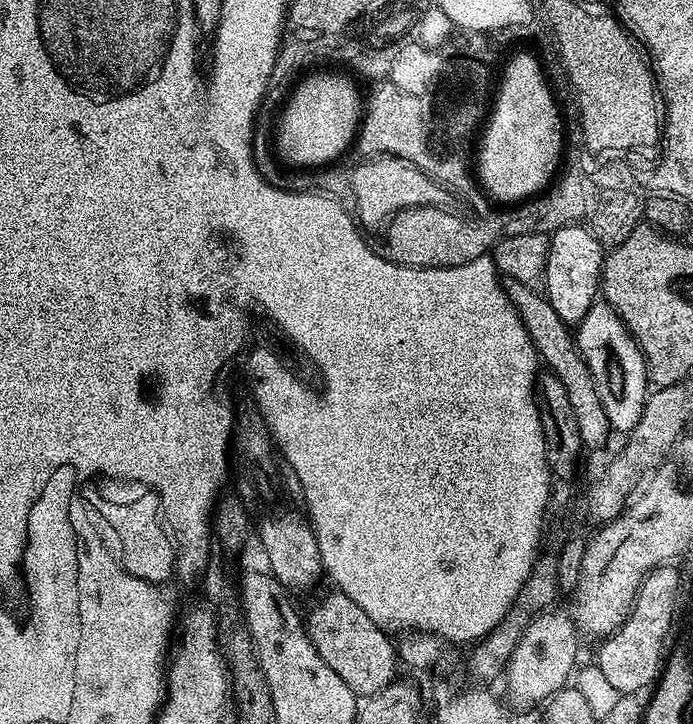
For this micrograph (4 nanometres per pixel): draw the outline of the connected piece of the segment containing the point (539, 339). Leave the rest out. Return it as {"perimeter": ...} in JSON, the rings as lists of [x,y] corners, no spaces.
{"perimeter":[[[504,276],[502,280],[504,292],[508,300],[518,310],[522,322],[532,339],[532,345],[536,348],[537,357],[544,360],[547,367],[566,386],[566,394],[570,398],[570,406],[574,406],[574,418],[578,421],[578,434],[582,434],[582,442],[585,449],[600,448],[608,440],[608,435],[613,431],[610,426],[610,418],[606,418],[606,410],[602,410],[602,398],[598,398],[598,390],[594,378],[590,374],[590,366],[580,353],[580,347],[576,345],[573,329],[562,318],[558,318],[554,306],[550,306],[547,296],[543,291],[530,285],[523,285],[510,276]]]}

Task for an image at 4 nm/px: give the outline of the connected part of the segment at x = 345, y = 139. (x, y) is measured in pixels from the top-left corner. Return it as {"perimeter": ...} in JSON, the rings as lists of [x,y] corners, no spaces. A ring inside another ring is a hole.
{"perimeter":[[[322,70],[308,74],[313,76],[305,75],[295,85],[297,88],[285,102],[280,118],[276,146],[279,154],[292,164],[331,165],[351,149],[360,131],[362,96],[360,100],[360,92],[355,84],[357,81],[348,74],[339,76],[334,72],[336,70],[318,71]]]}

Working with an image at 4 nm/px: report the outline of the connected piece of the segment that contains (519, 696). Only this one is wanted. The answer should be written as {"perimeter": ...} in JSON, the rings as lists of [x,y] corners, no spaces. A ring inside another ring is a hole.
{"perimeter":[[[547,610],[537,615],[532,624],[526,626],[523,639],[510,655],[506,671],[508,696],[520,708],[543,705],[561,688],[565,687],[564,672],[576,664],[576,636],[578,629],[573,613]]]}

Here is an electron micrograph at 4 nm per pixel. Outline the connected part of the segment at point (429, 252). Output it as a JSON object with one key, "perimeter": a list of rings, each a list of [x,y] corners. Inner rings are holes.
{"perimeter":[[[407,208],[388,221],[389,234],[382,242],[390,246],[391,260],[407,268],[453,268],[489,255],[497,243],[494,222],[479,218],[462,226],[441,208]]]}

